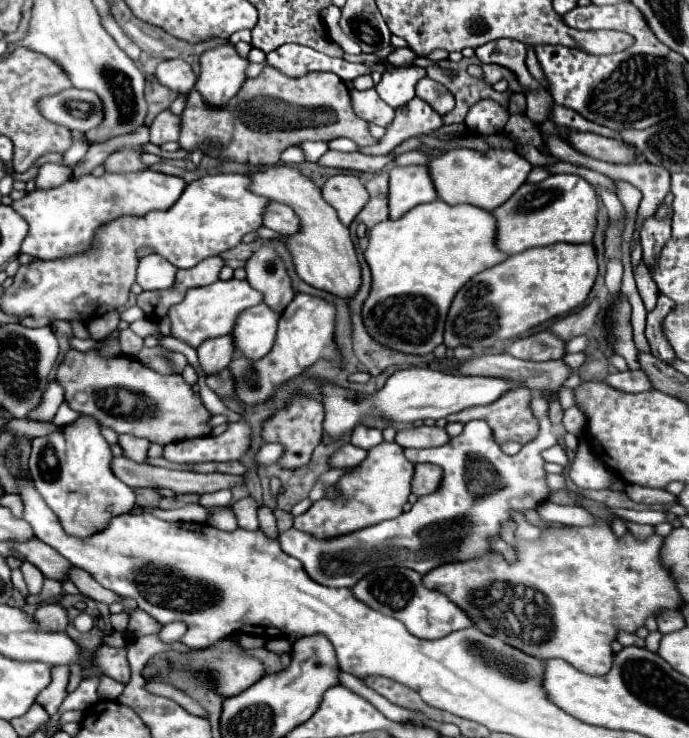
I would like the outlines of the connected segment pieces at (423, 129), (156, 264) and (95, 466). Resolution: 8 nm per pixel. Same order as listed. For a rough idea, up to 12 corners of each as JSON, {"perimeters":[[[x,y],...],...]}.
{"perimeters":[[[414,97],[398,109],[380,145],[360,149],[386,155],[398,143],[444,125],[442,117]],[[146,255],[136,283],[144,291],[170,289],[176,267],[160,255]],[[92,415],[32,439],[30,471],[66,533],[136,505]]]}

